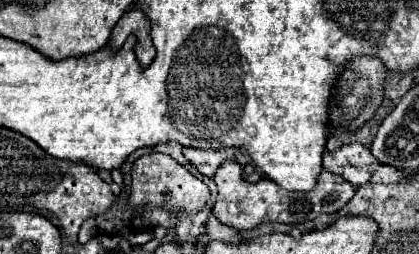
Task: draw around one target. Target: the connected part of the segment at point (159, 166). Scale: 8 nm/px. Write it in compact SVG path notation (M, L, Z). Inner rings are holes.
M151 153L151 155L143 155L133 163L131 169L131 207L139 207L139 205L159 205L167 211L175 211L175 213L187 213L187 215L195 215L209 199L209 189L203 181L195 179L183 165L179 165L177 161L173 161L169 155L163 153ZM165 195L169 195L169 201L165 203Z

